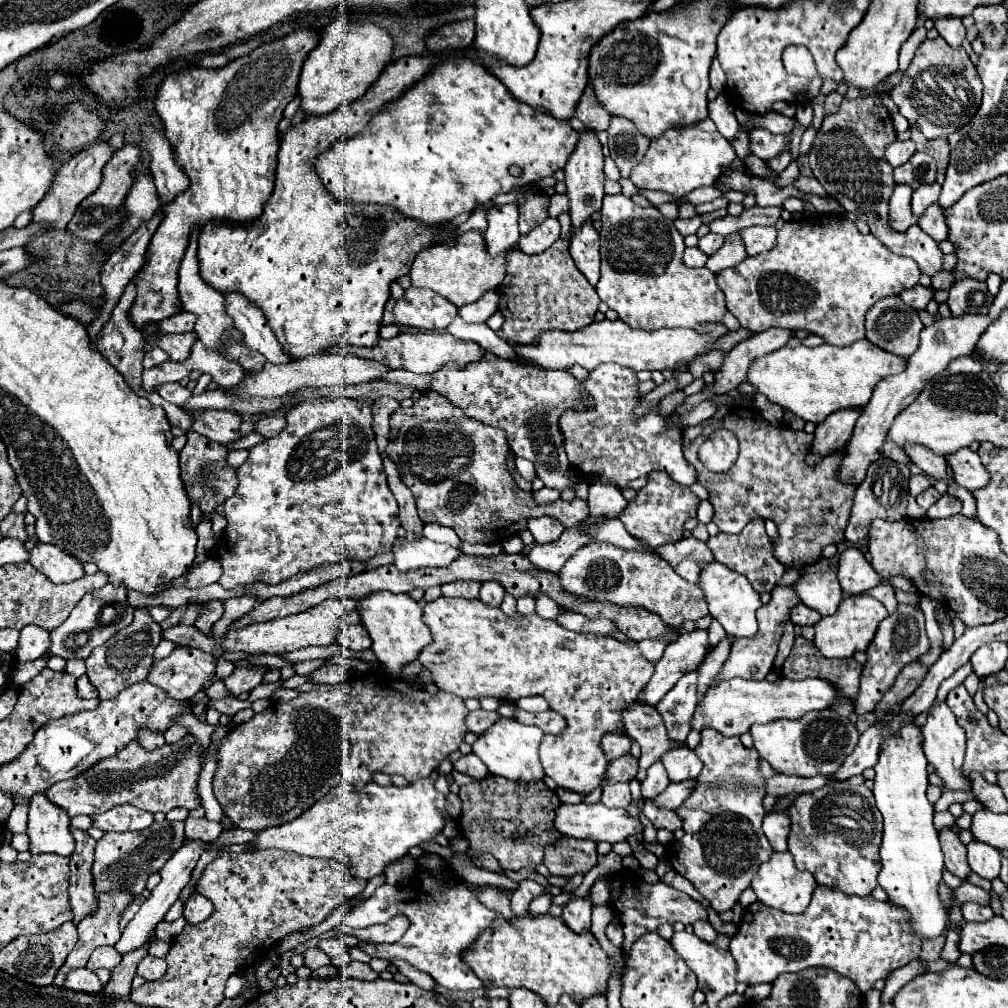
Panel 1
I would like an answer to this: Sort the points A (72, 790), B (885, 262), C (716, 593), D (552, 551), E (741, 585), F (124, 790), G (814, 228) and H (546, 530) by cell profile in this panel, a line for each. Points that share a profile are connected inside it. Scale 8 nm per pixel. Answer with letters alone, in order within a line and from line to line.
A F
B G
C E
D
H

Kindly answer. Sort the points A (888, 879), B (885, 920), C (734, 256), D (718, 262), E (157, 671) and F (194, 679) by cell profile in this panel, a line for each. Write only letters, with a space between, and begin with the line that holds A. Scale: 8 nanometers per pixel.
A
B
C D
E F

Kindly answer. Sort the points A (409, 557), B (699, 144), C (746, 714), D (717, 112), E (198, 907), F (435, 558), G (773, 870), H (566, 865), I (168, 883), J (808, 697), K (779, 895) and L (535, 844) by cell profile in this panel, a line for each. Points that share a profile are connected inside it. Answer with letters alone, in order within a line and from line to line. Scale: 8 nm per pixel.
A F
B
C J
D
E
G K
H
I
L

